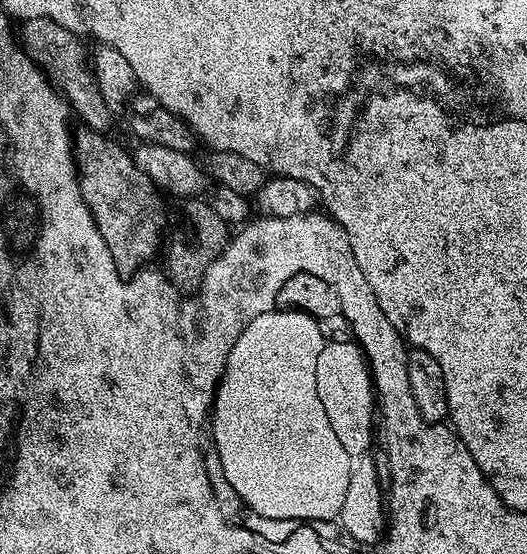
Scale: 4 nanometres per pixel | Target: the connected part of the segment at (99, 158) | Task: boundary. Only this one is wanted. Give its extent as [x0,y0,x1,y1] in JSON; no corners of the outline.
[73,127,164,273]

